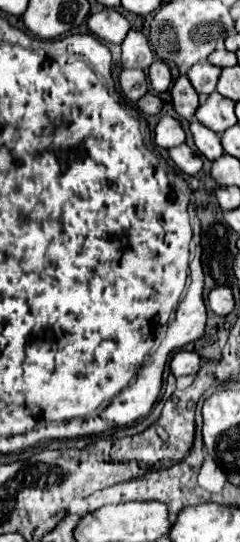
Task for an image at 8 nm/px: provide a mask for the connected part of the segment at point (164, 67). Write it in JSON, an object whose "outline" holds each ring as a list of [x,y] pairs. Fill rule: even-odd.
{"outline":[[[156,59],[152,65],[150,65],[150,71],[148,71],[148,77],[150,77],[150,85],[152,89],[156,89],[158,93],[164,93],[170,89],[172,85],[172,71],[170,71],[170,65]]]}

